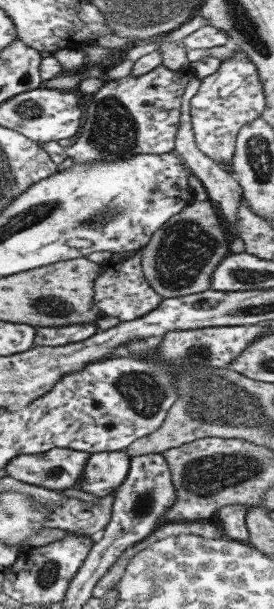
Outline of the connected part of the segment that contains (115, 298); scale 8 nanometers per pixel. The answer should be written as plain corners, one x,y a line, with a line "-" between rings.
141,249
123,260
108,260
100,264
101,272
95,277
94,303
104,315
118,317
123,321
132,321
143,317
145,313
156,309
163,297
152,289
150,282
145,278
141,264

